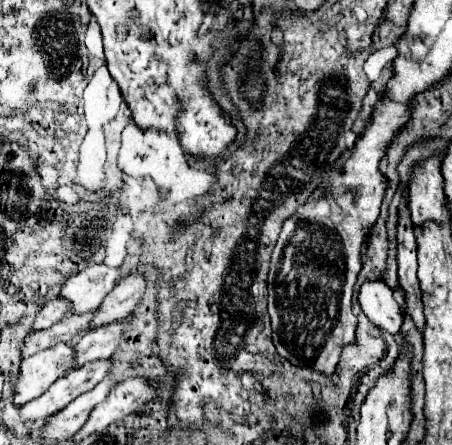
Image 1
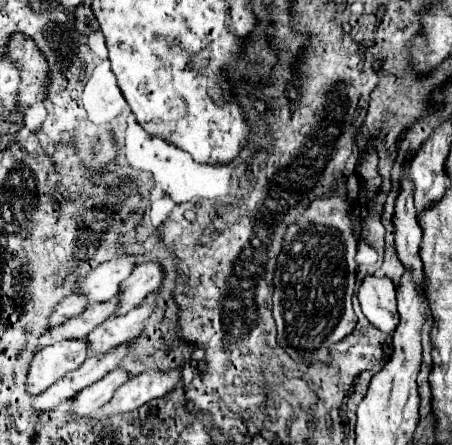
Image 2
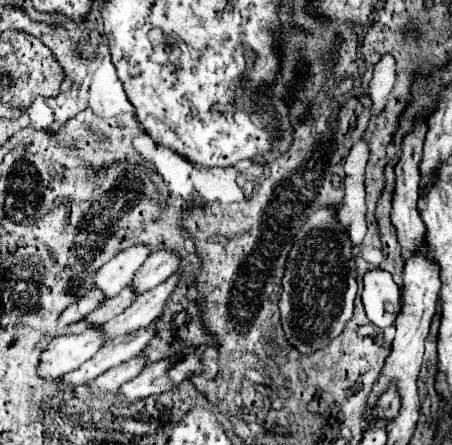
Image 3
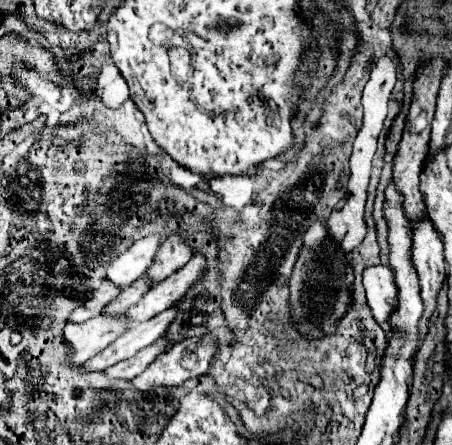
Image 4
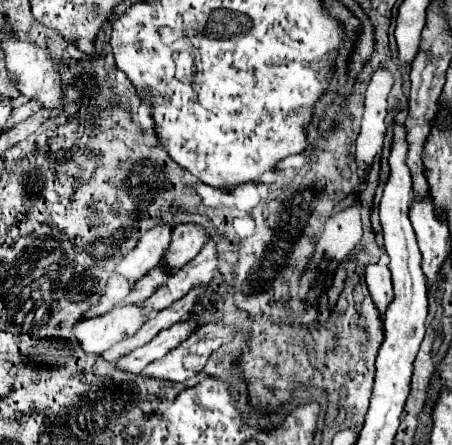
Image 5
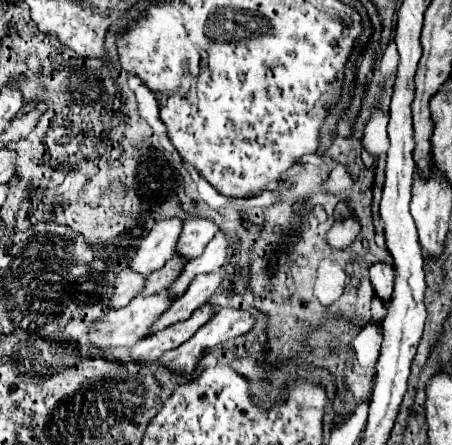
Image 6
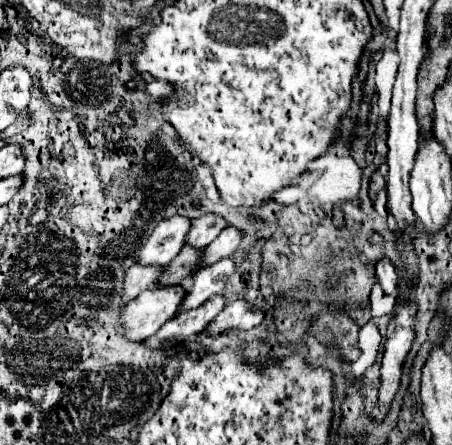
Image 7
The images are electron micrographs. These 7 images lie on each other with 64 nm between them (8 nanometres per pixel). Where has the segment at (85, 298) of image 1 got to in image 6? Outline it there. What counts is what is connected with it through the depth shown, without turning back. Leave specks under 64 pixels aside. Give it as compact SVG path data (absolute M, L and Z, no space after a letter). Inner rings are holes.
M178 218L156 222L140 242L134 258L128 260L128 268L142 276L154 272L156 268L162 268L164 262L174 256L180 230L182 222Z

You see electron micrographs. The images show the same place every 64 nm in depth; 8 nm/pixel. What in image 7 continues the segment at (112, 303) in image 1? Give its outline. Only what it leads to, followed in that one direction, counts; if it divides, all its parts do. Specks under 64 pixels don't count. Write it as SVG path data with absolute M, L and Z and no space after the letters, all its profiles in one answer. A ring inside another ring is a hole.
M204 214L196 220L192 220L192 228L188 232L188 240L184 240L188 246L196 250L204 250L226 226L226 220L216 214Z

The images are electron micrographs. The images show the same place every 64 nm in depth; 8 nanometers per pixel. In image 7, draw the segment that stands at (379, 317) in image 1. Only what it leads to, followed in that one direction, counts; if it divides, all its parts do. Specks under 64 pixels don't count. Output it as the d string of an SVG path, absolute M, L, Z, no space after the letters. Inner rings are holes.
M384 258L384 260L376 262L374 270L376 270L376 280L382 286L384 294L396 296L398 294L398 274L396 274L396 268L392 266L392 262Z

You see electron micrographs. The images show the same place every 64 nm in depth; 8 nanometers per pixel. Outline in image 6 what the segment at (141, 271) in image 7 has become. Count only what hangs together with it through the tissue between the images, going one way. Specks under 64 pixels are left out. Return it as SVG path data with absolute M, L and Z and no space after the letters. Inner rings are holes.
M124 268L116 280L114 280L114 292L110 296L110 302L108 302L108 308L110 310L116 310L116 308L122 308L126 306L134 296L140 294L144 286L144 276L142 274L136 274L128 268Z

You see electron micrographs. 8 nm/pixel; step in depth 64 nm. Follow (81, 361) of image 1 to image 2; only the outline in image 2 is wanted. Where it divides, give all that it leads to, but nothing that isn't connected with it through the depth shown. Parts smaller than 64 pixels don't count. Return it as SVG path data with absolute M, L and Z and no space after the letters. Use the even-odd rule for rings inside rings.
M150 294L138 308L130 310L124 316L114 316L104 320L104 324L98 324L98 328L94 328L84 340L88 342L88 356L96 356L96 354L106 354L110 350L114 350L116 346L136 338L144 326L144 322L148 320L148 316L154 310L154 300L156 294Z

